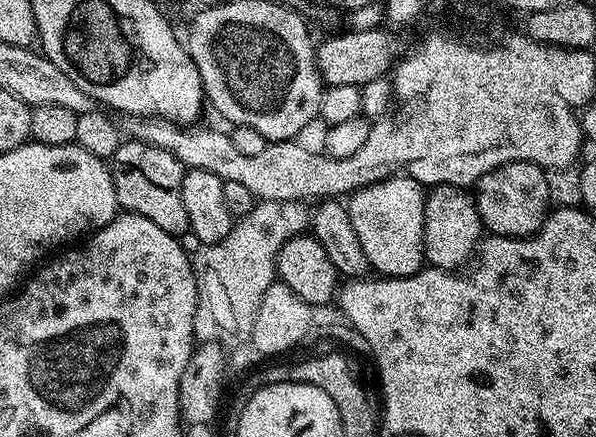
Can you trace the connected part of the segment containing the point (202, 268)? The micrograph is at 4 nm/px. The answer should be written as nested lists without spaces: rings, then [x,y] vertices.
[[[263,200],[254,203],[253,208],[245,216],[234,223],[233,229],[214,244],[198,247],[192,257],[193,276],[197,279],[199,292],[199,308],[205,316],[221,332],[229,332],[233,328],[233,315],[241,312],[241,328],[245,334],[252,333],[253,319],[259,310],[259,302],[263,302],[263,294],[267,294],[267,286],[277,280],[277,255],[279,250],[291,238],[302,235],[310,227],[311,212],[299,200]]]

